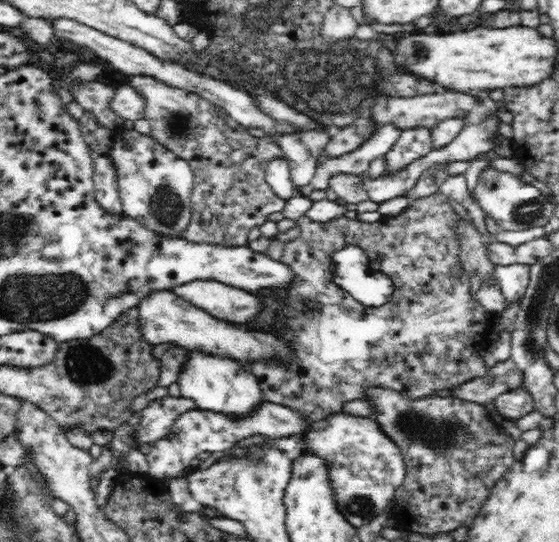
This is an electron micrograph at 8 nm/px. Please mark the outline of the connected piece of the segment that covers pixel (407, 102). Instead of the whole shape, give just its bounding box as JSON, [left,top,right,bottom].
[372,88,478,128]

